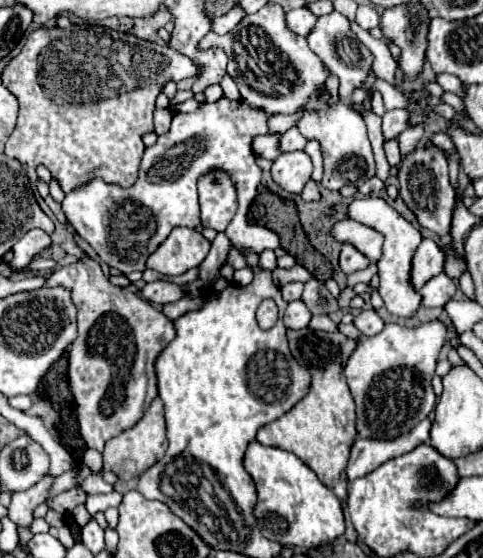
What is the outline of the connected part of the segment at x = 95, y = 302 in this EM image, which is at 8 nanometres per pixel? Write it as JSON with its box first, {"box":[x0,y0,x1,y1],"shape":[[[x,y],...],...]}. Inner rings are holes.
{"box":[43,255,175,451],"shape":[[[87,255],[77,263],[53,271],[43,287],[65,287],[71,291],[71,301],[77,307],[77,339],[69,351],[69,385],[77,403],[79,431],[87,447],[103,451],[105,441],[119,435],[121,431],[133,427],[157,395],[155,381],[155,359],[159,351],[175,337],[173,321],[167,319],[159,309],[151,307],[145,299],[135,293],[123,291],[109,283],[101,267]]]}

